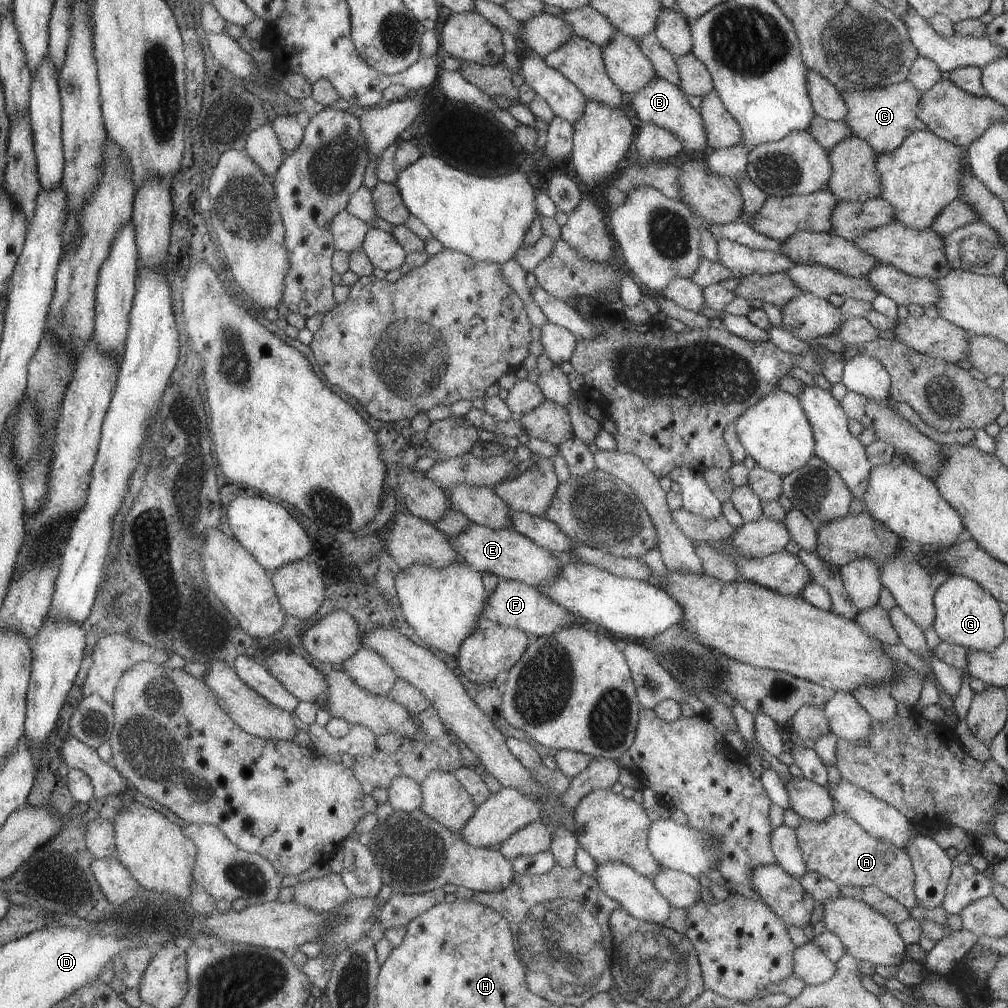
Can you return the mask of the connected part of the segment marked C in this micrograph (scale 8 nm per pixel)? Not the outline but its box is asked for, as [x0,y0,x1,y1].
[838,80,927,155]

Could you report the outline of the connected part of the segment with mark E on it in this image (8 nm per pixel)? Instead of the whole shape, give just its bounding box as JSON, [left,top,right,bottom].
[446,523,559,587]

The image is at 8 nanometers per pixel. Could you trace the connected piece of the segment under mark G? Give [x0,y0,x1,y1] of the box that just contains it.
[932,575,1004,652]

